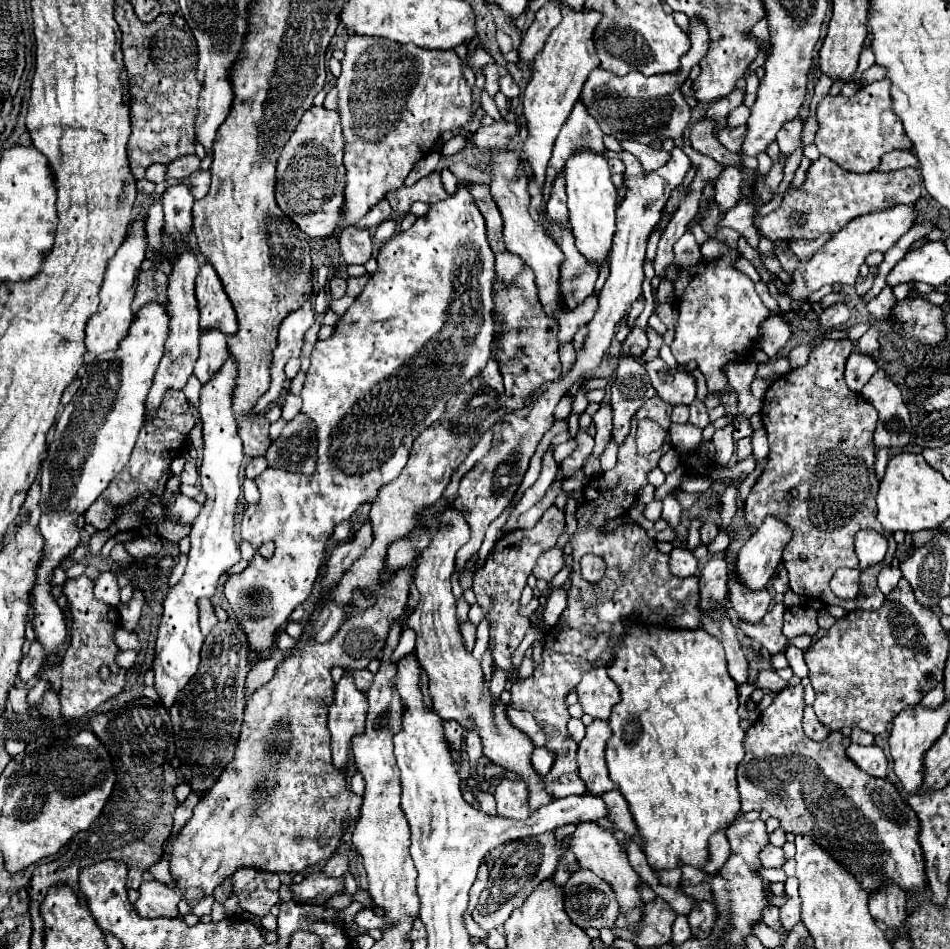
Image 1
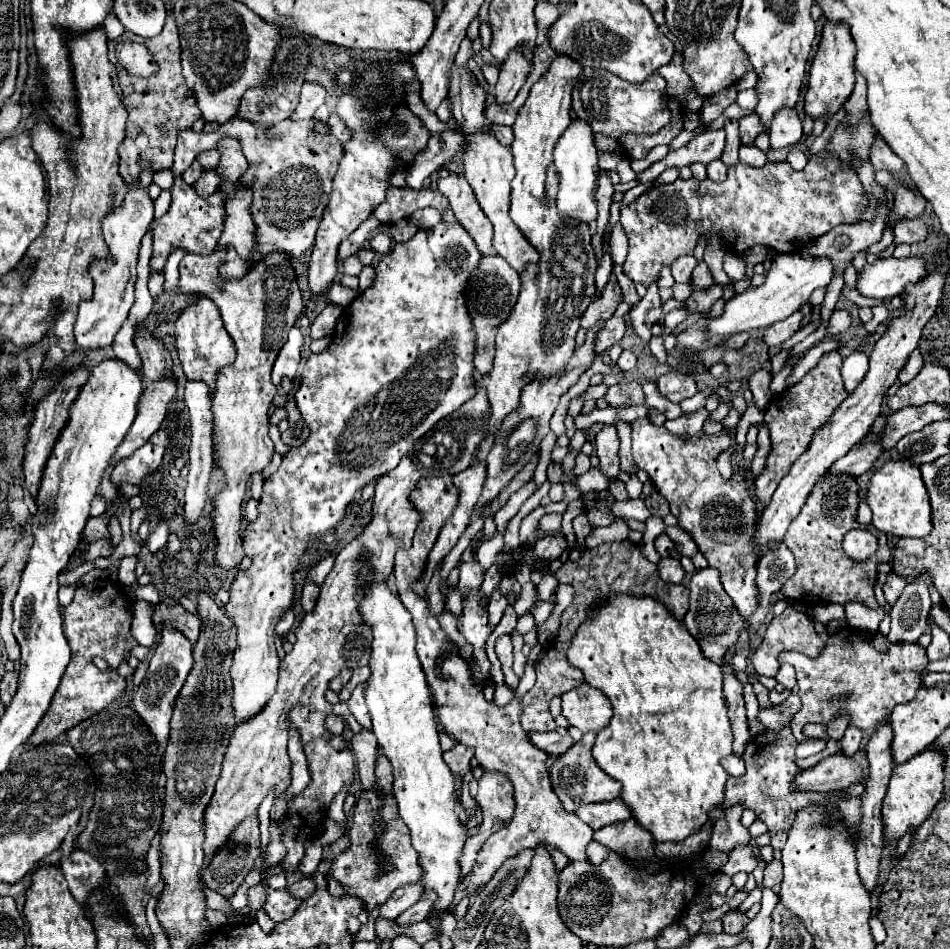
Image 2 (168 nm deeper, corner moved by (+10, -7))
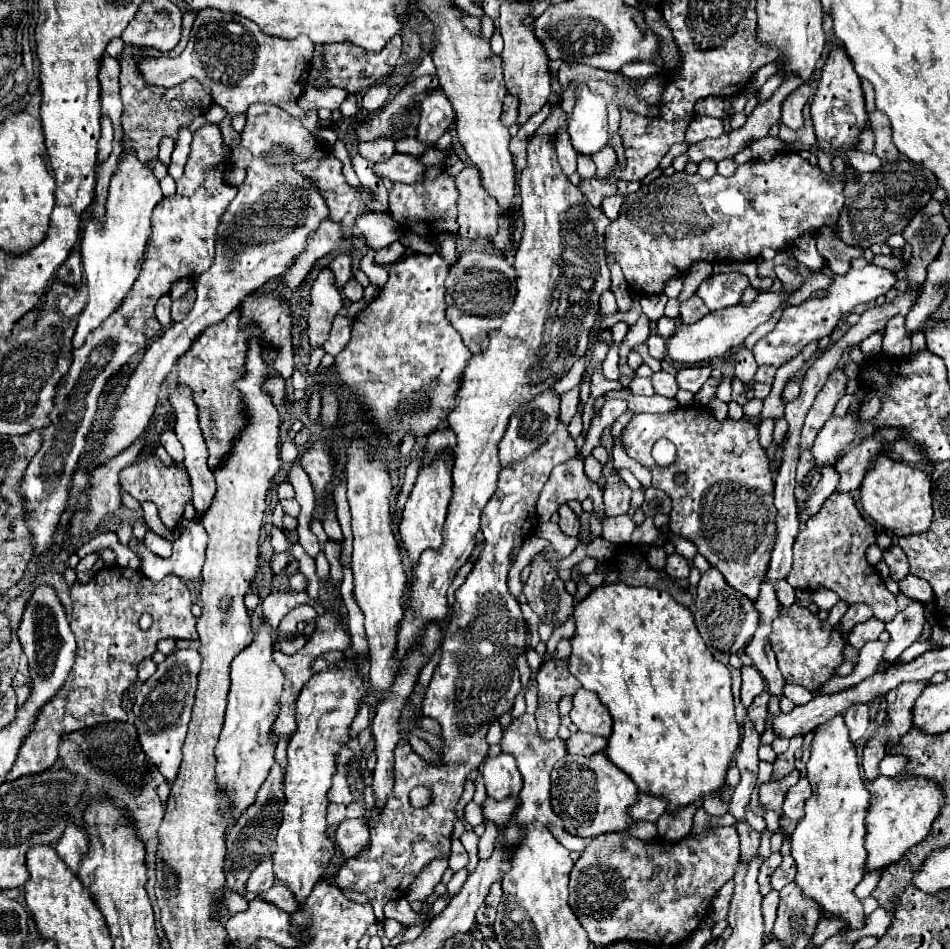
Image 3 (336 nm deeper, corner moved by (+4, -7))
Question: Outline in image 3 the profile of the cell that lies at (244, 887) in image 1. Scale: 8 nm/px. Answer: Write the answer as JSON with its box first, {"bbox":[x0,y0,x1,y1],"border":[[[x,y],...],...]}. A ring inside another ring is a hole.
{"bbox":[246,860,274,894],"border":[[[266,860],[262,862],[258,868],[254,868],[254,872],[248,878],[246,890],[252,894],[260,894],[266,892],[270,886],[274,884],[274,874],[272,874],[272,862]]]}

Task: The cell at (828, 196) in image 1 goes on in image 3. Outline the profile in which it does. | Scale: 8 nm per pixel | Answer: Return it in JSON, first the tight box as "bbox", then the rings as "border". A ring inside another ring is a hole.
{"bbox":[606,152,846,294],"border":[[[780,152],[770,162],[740,164],[736,174],[730,178],[716,174],[710,180],[704,180],[698,174],[688,176],[686,172],[658,176],[652,184],[640,186],[638,192],[624,198],[618,220],[606,228],[606,250],[614,254],[628,288],[634,294],[660,294],[668,278],[684,276],[690,264],[698,260],[752,262],[760,258],[762,248],[782,250],[794,246],[802,234],[818,232],[822,226],[836,230],[844,206],[844,180],[846,172],[828,174],[794,152]]]}

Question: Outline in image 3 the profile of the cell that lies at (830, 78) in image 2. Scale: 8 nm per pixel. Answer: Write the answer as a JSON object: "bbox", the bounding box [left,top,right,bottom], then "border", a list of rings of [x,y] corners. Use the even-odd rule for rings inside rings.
{"bbox":[812,46,868,152],"border":[[[836,46],[828,54],[826,64],[822,68],[822,78],[812,100],[812,122],[814,122],[818,146],[826,152],[832,152],[836,148],[852,150],[860,128],[868,122],[864,110],[862,82],[858,74],[854,74],[854,64],[850,62],[850,58],[846,58],[846,50],[842,50],[842,46]]]}

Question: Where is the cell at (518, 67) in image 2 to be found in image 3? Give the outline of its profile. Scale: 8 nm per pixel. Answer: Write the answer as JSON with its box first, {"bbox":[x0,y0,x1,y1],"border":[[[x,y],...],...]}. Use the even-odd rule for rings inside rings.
{"bbox":[502,94,518,126],"border":[[[506,94],[506,100],[504,100],[504,114],[502,114],[502,122],[506,126],[512,126],[518,118],[518,98]]]}

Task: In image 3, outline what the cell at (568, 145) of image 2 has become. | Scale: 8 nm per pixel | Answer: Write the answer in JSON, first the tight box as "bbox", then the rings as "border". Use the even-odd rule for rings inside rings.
{"bbox":[568,86,608,156],"border":[[[580,86],[578,104],[568,124],[568,136],[580,156],[594,156],[608,142],[606,100]]]}

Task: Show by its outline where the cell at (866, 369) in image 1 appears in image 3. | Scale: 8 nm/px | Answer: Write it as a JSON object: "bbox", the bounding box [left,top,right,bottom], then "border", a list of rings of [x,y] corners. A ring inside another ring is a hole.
{"bbox":[860,332,882,356],"border":[[[876,332],[876,334],[872,334],[872,336],[868,336],[862,344],[860,344],[860,350],[862,350],[862,354],[864,356],[876,356],[876,354],[880,354],[882,352],[882,336]]]}

